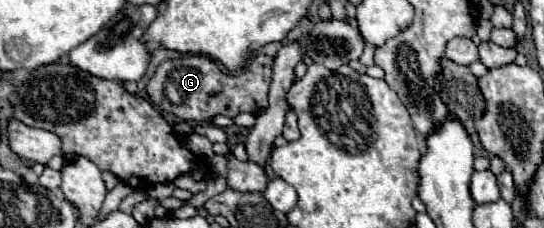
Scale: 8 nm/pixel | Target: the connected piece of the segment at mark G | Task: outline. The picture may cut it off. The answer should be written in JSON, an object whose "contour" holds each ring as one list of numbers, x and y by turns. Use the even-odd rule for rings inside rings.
{"contour":[[183,55,181,59,173,59,173,61,163,61,155,75,149,79,145,91,151,99,151,103,159,109,159,111,165,111,165,113,171,113,173,117,177,119,183,119,183,121,195,121,195,123,205,123,209,121,213,115,221,113,221,115,227,115,227,117,235,117,237,113,253,113,253,115,259,115,261,111,265,111,267,107,267,91,269,91,269,83,271,83,271,65,273,65,273,59,267,57,267,55,257,55,253,57,249,63,247,63,247,69,241,73,241,75,227,75,219,69,219,65,209,59,209,57,203,57,203,55]]}

